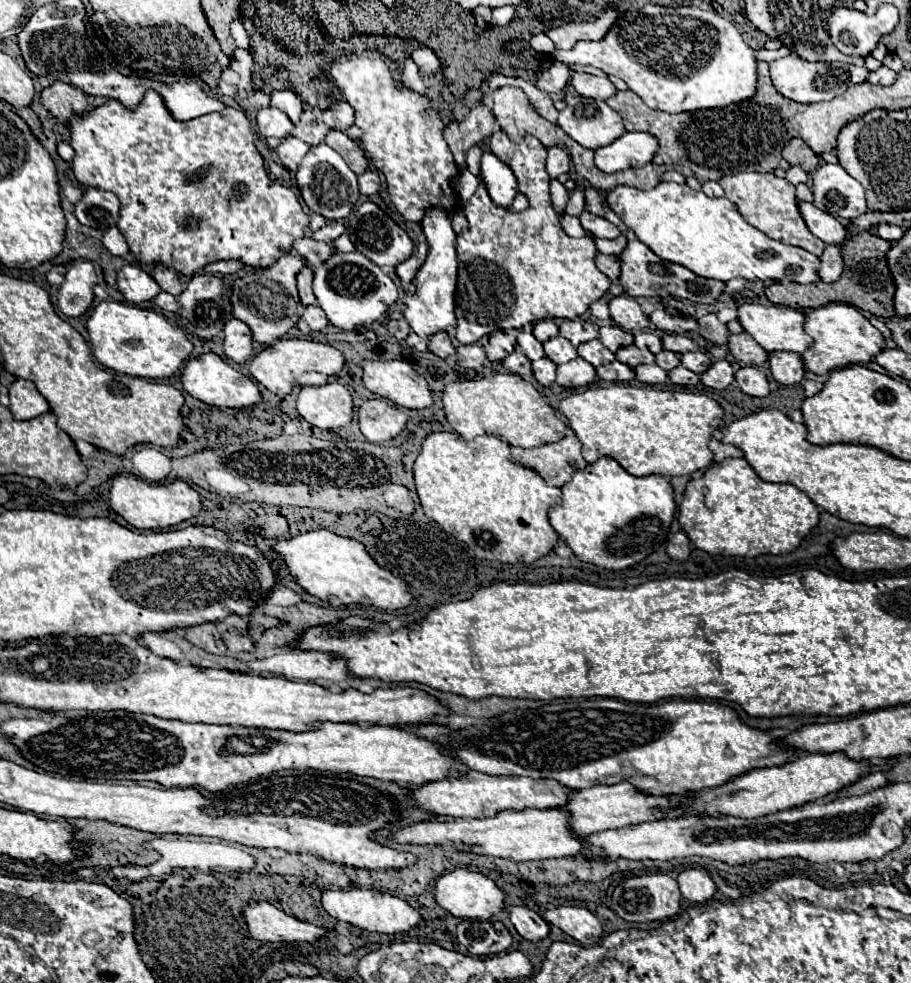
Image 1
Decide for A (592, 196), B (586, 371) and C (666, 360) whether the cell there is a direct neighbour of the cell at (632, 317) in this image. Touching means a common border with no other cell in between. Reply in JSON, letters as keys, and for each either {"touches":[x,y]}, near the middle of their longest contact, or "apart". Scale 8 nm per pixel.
{"A":"apart","B":"apart","C":"apart"}

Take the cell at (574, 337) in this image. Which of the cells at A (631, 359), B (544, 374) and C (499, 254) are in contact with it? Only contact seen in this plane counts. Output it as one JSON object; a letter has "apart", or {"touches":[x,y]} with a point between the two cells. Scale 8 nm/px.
{"A":"apart","B":"apart","C":{"touches":[571,319]}}

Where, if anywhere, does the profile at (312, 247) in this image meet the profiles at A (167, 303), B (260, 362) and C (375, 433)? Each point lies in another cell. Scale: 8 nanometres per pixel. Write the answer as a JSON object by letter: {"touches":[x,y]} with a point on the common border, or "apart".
{"A":"apart","B":"apart","C":"apart"}

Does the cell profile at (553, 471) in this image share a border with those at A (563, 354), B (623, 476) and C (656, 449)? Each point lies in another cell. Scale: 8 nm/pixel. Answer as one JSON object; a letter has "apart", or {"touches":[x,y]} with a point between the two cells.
{"A":"apart","B":{"touches":[571,474]},"C":{"touches":[580,443]}}

